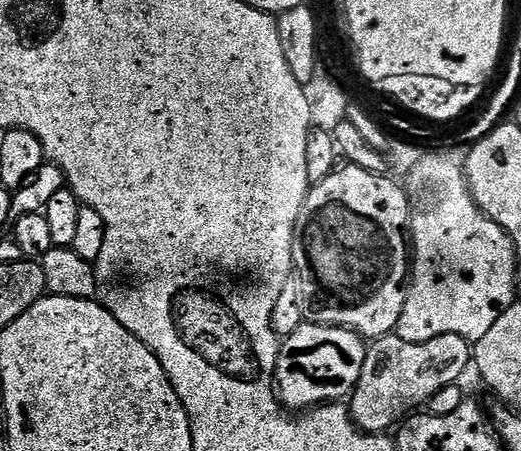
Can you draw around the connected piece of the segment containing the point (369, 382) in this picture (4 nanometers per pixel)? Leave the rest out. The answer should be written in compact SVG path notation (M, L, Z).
M390 333L382 335L380 339L372 340L365 353L363 373L351 396L351 418L354 424L366 433L388 432L388 427L396 419L404 420L410 413L424 408L440 391L454 386L458 382L457 378L469 367L469 355L471 359L470 340L458 335L440 335L431 341L408 343L396 333Z

